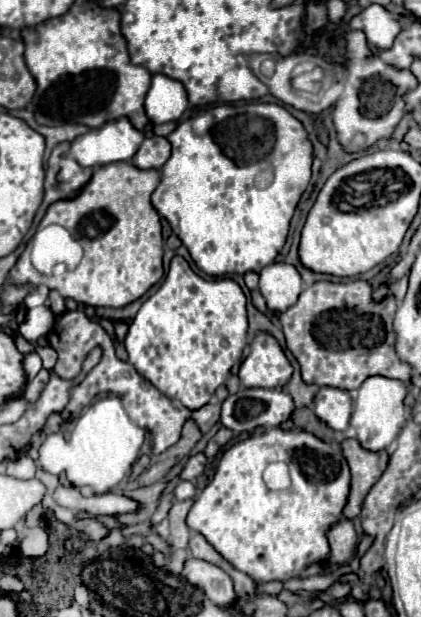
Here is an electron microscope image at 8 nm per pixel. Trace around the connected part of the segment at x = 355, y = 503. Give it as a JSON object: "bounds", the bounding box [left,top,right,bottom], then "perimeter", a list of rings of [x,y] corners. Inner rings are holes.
{"bounds":[342,440,388,520],"perimeter":[[[342,440],[342,450],[352,472],[352,488],[348,504],[344,508],[344,516],[348,520],[356,520],[370,486],[374,486],[374,482],[382,476],[382,472],[388,466],[388,454],[386,450],[380,452],[362,450],[362,446],[356,440]]]}

